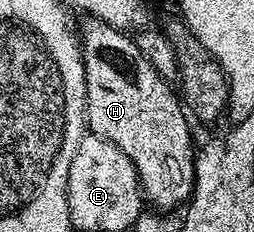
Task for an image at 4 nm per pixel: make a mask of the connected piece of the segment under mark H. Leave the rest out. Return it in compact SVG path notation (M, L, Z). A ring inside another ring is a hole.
M86 18L80 24L82 61L86 75L86 122L93 135L120 146L120 150L128 154L138 171L143 197L149 203L151 200L155 209L178 210L189 201L194 191L196 143L190 137L191 121L179 93L173 92L175 89L157 73L137 43L126 36L129 35L123 29L108 26L103 20Z

